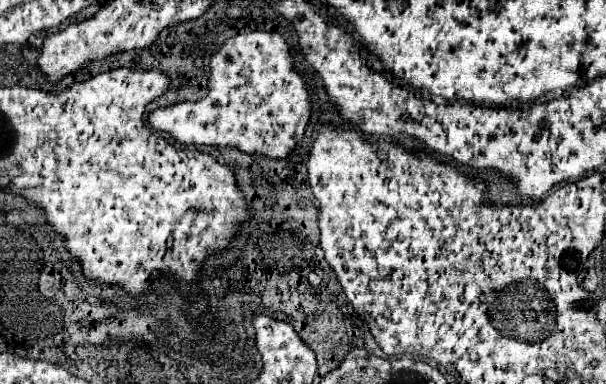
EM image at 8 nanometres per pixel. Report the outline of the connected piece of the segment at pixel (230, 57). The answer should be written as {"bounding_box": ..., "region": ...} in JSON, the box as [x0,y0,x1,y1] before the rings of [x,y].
{"bounding_box":[148,32,312,160],"region":[[[250,32],[226,40],[222,48],[212,54],[210,90],[204,100],[184,102],[172,108],[160,108],[150,114],[148,124],[158,132],[172,134],[178,142],[186,146],[228,146],[238,148],[244,154],[260,154],[274,160],[284,160],[304,138],[310,114],[312,100],[308,84],[294,68],[294,60],[290,56],[290,48],[284,36],[280,36],[278,32]]]}

